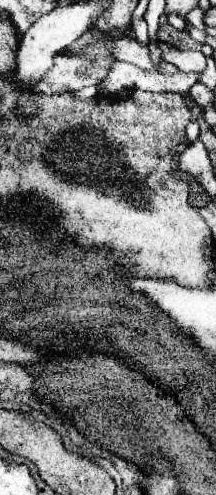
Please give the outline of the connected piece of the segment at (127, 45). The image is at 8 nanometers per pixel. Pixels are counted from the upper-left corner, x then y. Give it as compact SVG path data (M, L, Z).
M115 39L113 55L117 61L129 61L143 69L157 69L157 65L149 59L149 49L141 47L135 39Z

